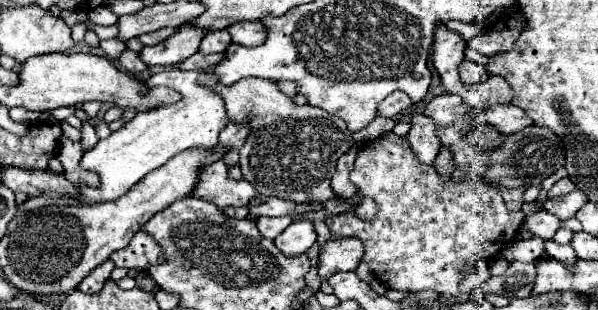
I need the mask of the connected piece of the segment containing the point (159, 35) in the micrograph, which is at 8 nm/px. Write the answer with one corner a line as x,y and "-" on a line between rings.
162,28
158,32
150,32
150,34
142,34
138,36
138,40
144,44
144,46
156,46
160,42
164,42
166,38
170,38
174,34
174,28

